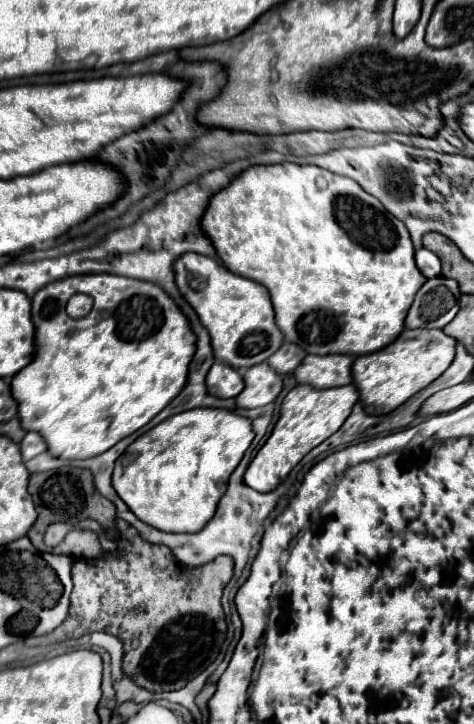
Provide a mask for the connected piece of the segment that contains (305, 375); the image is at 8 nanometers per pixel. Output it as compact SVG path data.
M307 355L297 367L295 379L297 383L305 383L315 389L341 387L353 381L351 365L351 355Z

